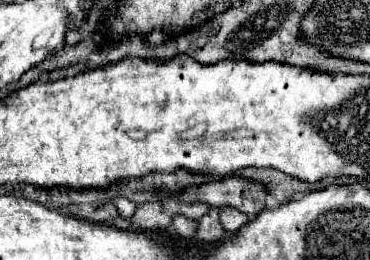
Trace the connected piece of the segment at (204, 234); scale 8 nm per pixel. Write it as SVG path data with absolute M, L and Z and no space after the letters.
M210 208L200 220L198 220L198 232L196 238L200 240L208 240L208 242L216 242L218 238L224 236L224 228L220 226L218 220L218 210Z

